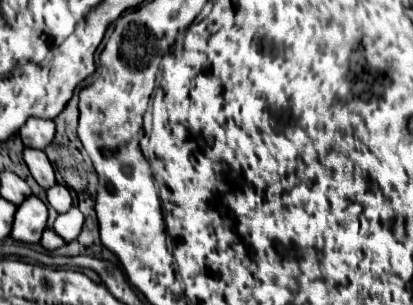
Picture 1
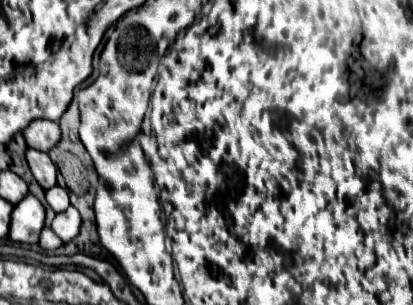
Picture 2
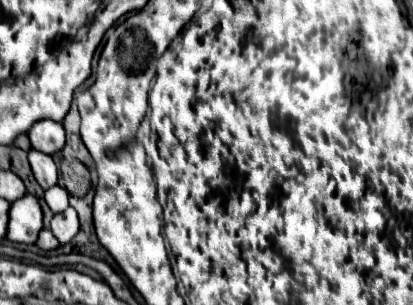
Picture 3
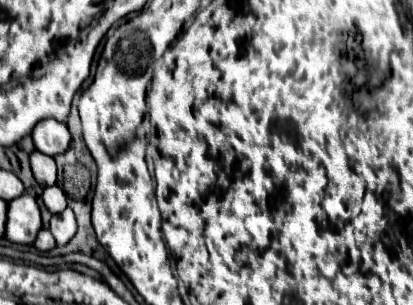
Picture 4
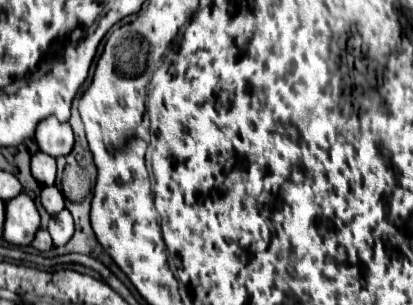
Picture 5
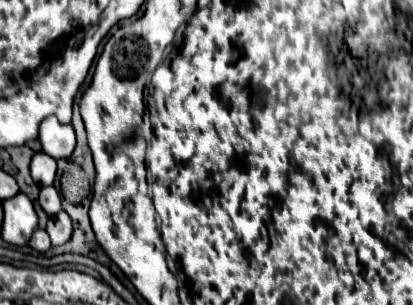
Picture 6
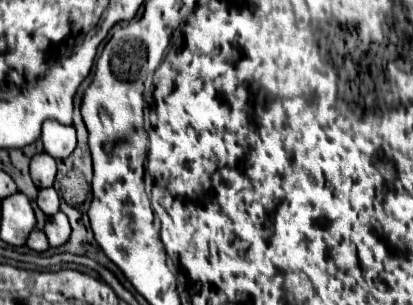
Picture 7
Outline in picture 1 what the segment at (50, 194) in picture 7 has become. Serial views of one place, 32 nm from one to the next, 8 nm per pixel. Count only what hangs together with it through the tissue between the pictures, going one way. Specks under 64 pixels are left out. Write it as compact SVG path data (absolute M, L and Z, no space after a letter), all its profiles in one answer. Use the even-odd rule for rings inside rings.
M58 183L46 190L46 198L48 198L48 204L56 212L68 212L68 208L72 206L70 190L66 186Z

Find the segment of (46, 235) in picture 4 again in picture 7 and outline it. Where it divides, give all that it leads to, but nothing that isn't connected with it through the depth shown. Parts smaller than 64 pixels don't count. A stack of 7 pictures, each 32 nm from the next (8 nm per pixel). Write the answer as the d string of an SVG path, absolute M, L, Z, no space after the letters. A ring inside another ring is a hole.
M34 230L34 232L28 236L26 246L28 246L30 250L34 250L34 252L46 252L46 250L48 250L48 238L46 238L46 234L44 234L42 230Z

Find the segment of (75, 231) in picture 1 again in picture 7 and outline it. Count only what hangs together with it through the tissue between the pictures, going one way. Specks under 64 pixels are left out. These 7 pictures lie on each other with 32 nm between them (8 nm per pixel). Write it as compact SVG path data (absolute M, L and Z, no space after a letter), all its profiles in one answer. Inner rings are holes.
M56 212L54 216L50 216L50 218L46 220L44 234L46 234L48 244L50 244L52 248L62 246L62 244L70 238L70 224L68 224L66 214L64 214L64 212Z

